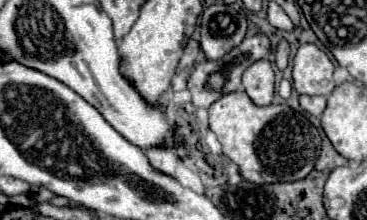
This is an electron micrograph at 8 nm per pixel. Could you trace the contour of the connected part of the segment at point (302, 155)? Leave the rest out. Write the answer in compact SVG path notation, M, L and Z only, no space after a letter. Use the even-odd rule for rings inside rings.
M245 92L221 96L209 108L209 126L221 142L221 152L239 166L245 180L253 184L295 182L305 178L319 158L321 136L317 128L287 104L255 106Z

